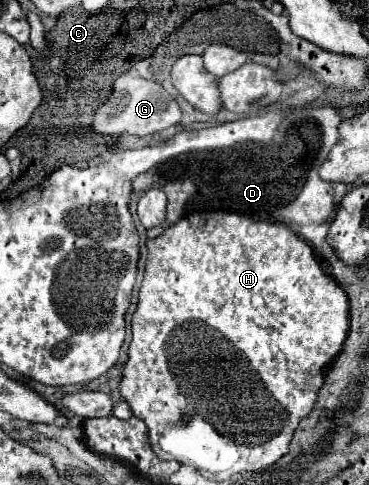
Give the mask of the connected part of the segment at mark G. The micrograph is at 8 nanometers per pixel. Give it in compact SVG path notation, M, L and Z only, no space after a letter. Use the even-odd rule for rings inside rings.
M122 73L114 81L114 89L110 99L100 105L94 113L90 129L98 135L120 137L120 135L134 135L134 137L148 137L158 131L164 131L172 125L180 123L180 109L174 97L160 85L142 77L132 77L130 73Z

